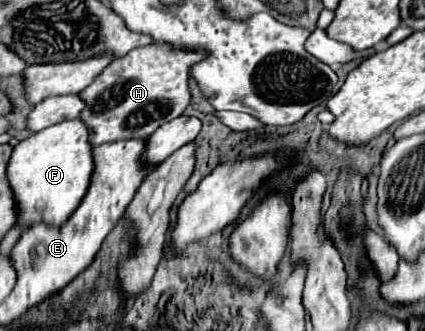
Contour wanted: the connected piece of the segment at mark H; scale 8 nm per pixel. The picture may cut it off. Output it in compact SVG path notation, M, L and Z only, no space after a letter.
M153 42L115 58L91 86L79 93L85 102L81 120L89 128L91 144L127 138L149 138L161 124L177 118L191 102L191 66L205 60L205 50L175 50L171 44Z

